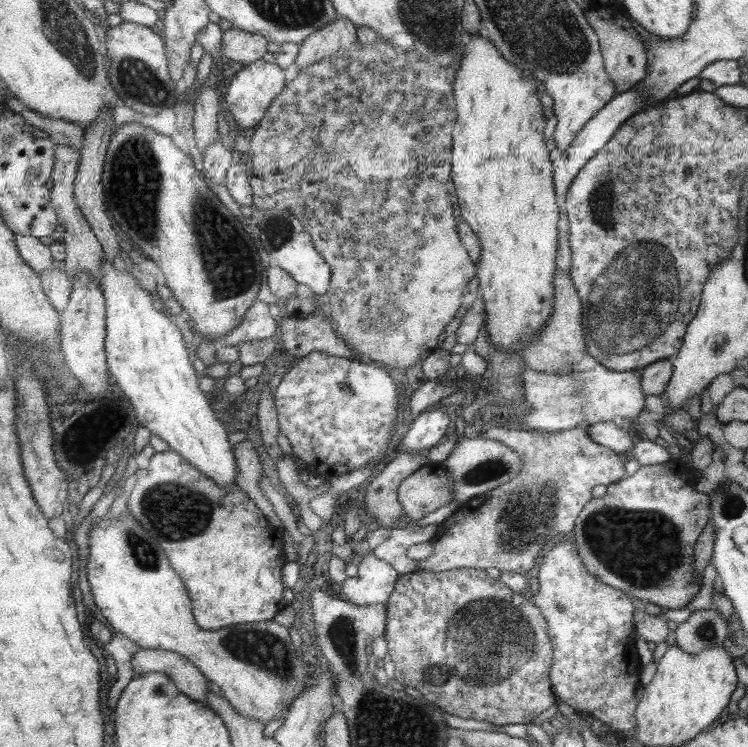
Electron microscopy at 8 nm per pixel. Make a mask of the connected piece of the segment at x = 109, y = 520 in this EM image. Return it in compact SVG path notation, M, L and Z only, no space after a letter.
M129 512L99 519L91 525L89 531L89 558L86 566L86 579L93 594L95 606L105 617L115 634L137 644L139 649L169 650L175 652L193 664L213 684L221 689L225 700L236 712L248 719L257 719L259 723L271 720L283 720L288 707L294 699L305 690L306 670L302 660L295 656L291 640L287 636L287 628L269 622L253 622L253 624L233 624L221 630L201 630L193 620L189 598L179 576L169 568L165 553L157 542L135 522Z

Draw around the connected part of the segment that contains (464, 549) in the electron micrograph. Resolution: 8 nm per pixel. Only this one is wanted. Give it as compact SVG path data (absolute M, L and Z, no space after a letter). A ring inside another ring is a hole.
M581 421L573 430L553 433L510 429L504 424L503 428L492 427L486 430L483 437L489 440L495 439L508 446L509 450L513 450L521 458L519 473L508 483L478 494L465 504L459 504L451 517L438 525L436 536L430 542L431 554L417 561L414 571L443 572L453 569L497 568L499 571L518 572L525 576L525 572L533 568L537 554L549 540L571 539L571 530L575 528L581 509L593 499L591 488L599 484L607 486L620 481L623 477L623 460L616 451L590 439L587 421Z

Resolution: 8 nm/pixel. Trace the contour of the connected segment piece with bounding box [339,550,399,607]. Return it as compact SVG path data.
M365 550L357 574L346 577L339 585L345 600L356 606L380 605L390 598L398 576L387 562L375 558L370 551Z

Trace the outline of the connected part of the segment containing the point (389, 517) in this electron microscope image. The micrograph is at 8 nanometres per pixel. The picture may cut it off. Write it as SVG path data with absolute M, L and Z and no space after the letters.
M397 453L377 474L365 490L361 509L374 516L377 526L396 528L403 508L397 500L397 488L402 480L429 462L425 453Z

